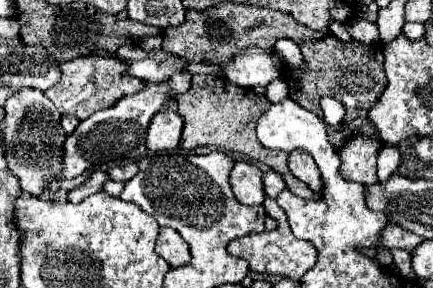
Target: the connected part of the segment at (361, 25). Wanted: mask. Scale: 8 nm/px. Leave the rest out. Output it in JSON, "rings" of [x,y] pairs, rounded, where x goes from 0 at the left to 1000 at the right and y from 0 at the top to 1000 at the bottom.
{"rings":[[[822,63],[818,76],[799,83],[799,104],[808,111],[808,125],[818,125],[818,139],[836,146],[836,153],[864,153],[878,146],[878,118],[873,118],[873,90],[864,76],[850,76],[841,63]]]}

